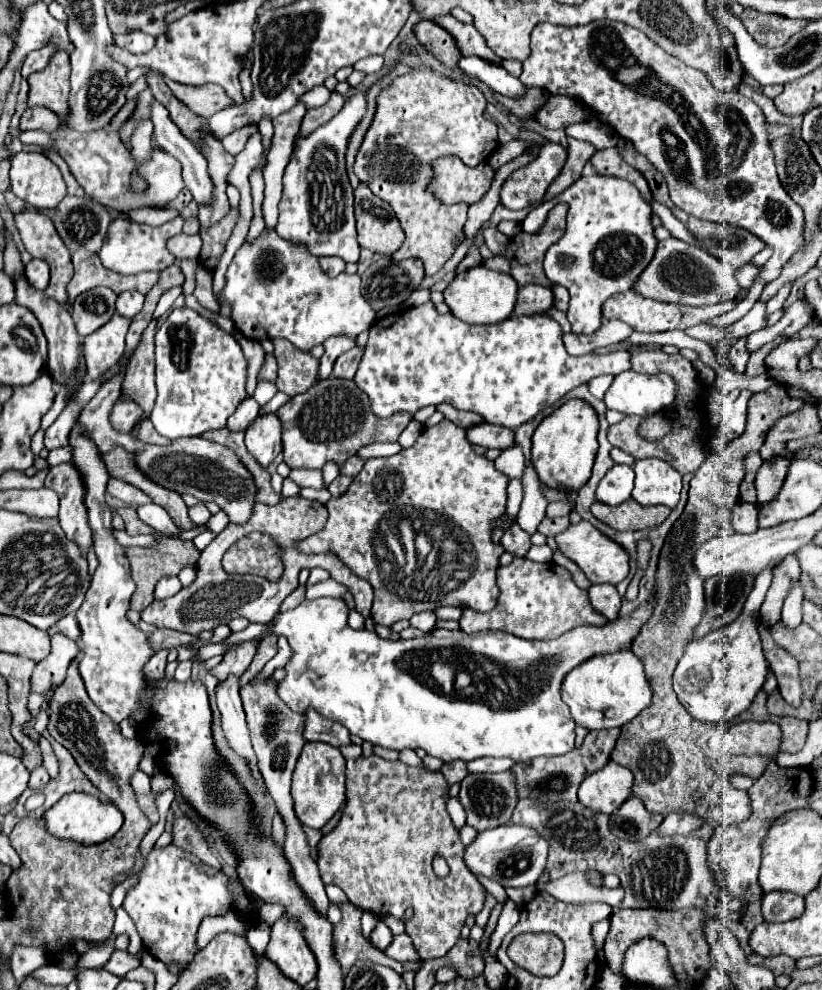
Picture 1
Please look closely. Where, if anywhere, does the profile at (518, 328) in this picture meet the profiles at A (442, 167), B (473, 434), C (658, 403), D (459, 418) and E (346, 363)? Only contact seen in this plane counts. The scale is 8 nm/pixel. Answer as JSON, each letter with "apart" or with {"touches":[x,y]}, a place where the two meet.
{"A":"apart","B":{"touches":[498,425]},"C":{"touches":[621,372]},"D":{"touches":[462,409]},"E":{"touches":[359,364]}}

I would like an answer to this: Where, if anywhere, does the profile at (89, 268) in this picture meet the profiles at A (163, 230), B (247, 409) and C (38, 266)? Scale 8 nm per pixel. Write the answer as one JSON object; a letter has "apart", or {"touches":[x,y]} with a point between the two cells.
{"A":{"touches":[119,272]},"B":"apart","C":"apart"}

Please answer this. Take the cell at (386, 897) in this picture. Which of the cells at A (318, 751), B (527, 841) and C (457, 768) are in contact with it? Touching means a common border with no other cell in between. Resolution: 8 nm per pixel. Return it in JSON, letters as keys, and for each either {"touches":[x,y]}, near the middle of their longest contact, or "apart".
{"A":{"touches":[345,782]},"B":{"touches":[465,864]},"C":{"touches":[444,778]}}

